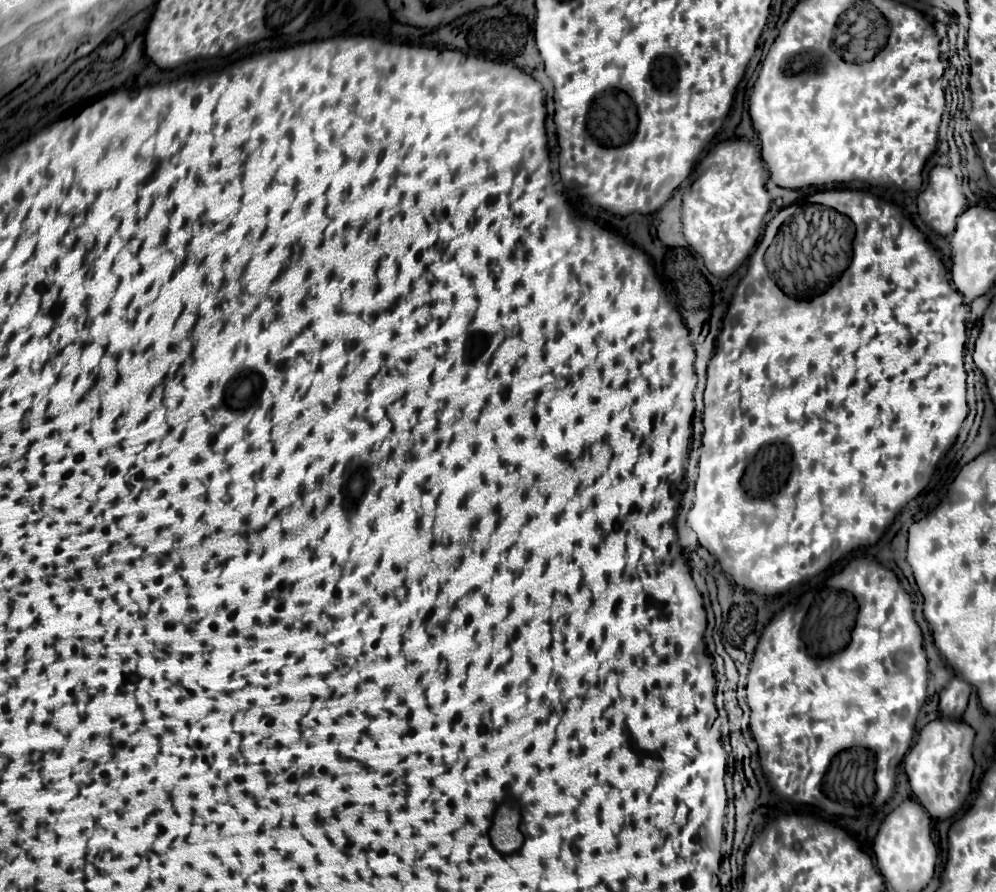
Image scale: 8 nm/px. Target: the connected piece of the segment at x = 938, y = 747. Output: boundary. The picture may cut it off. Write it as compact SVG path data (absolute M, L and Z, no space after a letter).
M936 719L920 731L916 745L908 751L904 759L904 769L914 795L936 821L944 821L956 815L964 807L972 791L970 781L974 773L974 759L972 759L974 735L976 733L972 731L972 727L966 725L964 721Z

